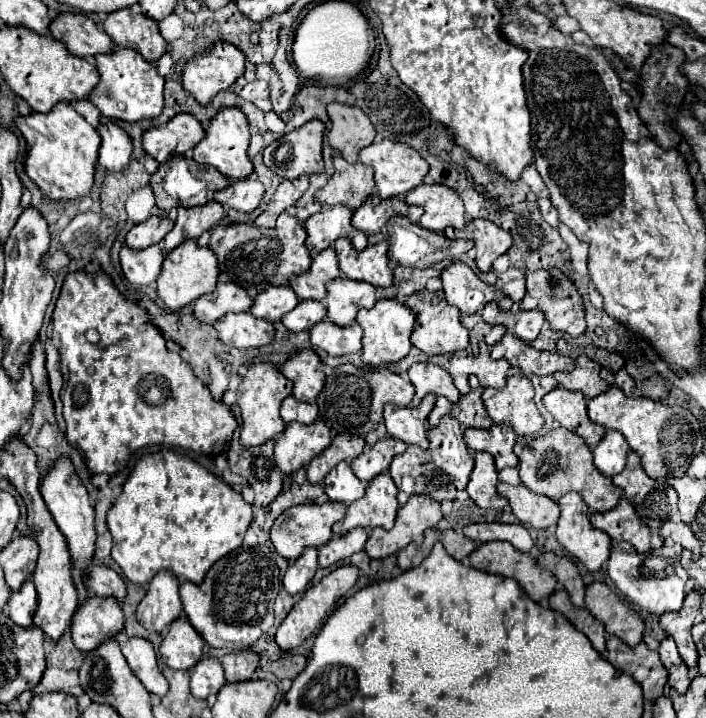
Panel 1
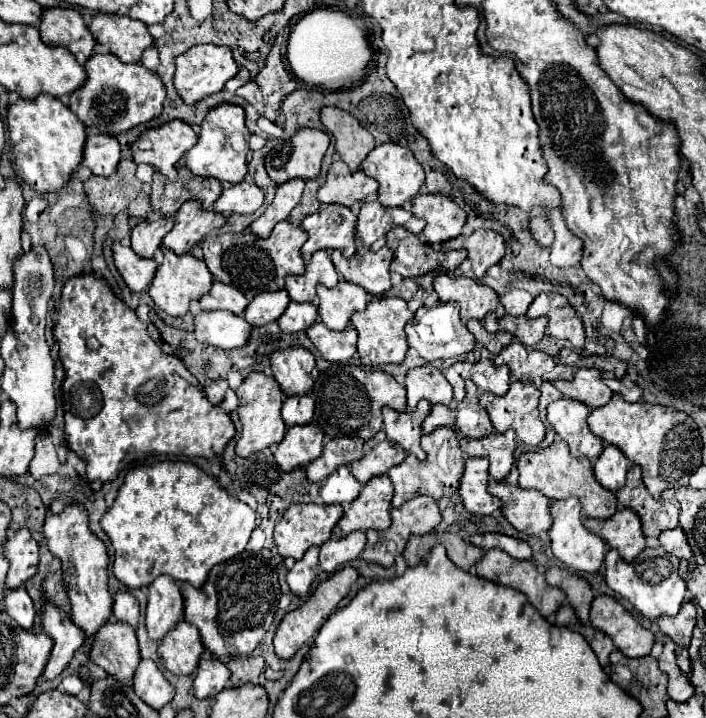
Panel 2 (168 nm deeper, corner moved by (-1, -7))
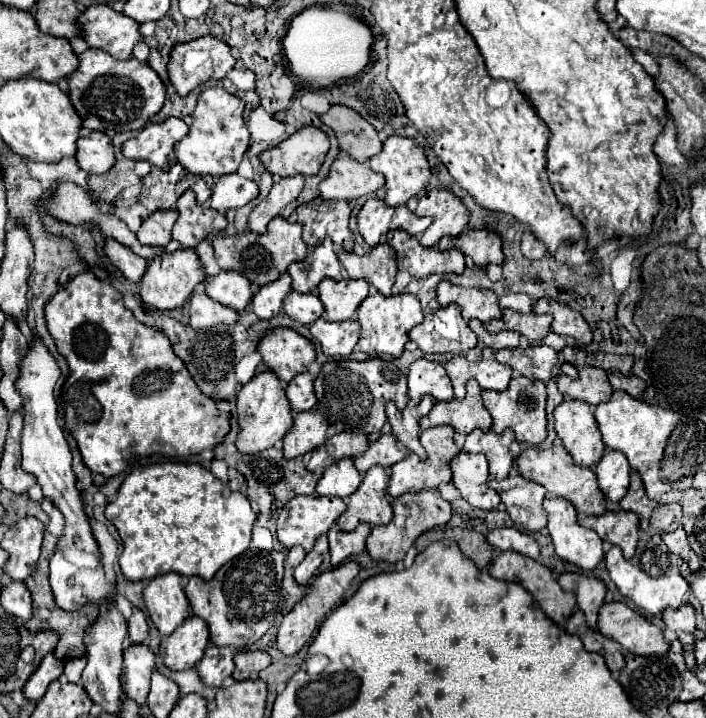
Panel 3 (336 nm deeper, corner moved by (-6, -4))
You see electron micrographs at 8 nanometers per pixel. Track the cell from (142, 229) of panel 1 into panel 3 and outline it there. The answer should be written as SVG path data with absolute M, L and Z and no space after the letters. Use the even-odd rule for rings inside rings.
M174 209L152 213L146 221L142 221L142 227L136 233L138 241L150 247L166 247L170 243L170 231L176 219L178 213Z

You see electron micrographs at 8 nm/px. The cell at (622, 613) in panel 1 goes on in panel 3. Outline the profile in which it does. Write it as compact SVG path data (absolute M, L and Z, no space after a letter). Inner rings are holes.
M622 601L604 603L604 607L600 607L598 631L616 639L634 655L664 655L670 647L660 627L646 621Z

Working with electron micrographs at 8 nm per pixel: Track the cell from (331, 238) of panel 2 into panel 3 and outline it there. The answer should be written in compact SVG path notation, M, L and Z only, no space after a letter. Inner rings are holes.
M316 201L298 205L298 221L304 227L302 239L308 247L320 245L330 237L336 245L342 245L350 237L350 251L354 247L352 231L348 229L352 207L348 201Z

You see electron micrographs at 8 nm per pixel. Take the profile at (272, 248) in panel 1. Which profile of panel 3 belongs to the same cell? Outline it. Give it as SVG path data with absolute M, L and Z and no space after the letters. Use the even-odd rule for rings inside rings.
M276 217L268 223L268 231L264 235L256 235L252 231L236 233L236 235L216 235L212 239L216 263L224 271L240 271L250 283L264 287L276 281L280 275L288 271L288 265L306 257L306 245L302 241L302 227L300 223L290 223L284 217ZM240 267L240 269L236 269Z

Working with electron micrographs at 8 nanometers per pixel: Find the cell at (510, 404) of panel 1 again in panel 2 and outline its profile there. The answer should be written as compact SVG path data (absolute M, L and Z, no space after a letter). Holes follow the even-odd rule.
M511 382L505 396L479 396L479 404L487 410L493 428L497 432L513 428L517 438L529 446L537 446L545 438L545 424L539 420L537 402L539 390L529 382Z

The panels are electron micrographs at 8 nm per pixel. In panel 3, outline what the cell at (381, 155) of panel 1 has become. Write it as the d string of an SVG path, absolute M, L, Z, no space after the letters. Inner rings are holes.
M388 137L384 141L382 151L376 157L372 157L368 163L372 171L382 173L386 179L386 199L384 201L388 205L406 205L408 199L418 195L430 181L430 167L428 167L424 149L406 137Z

